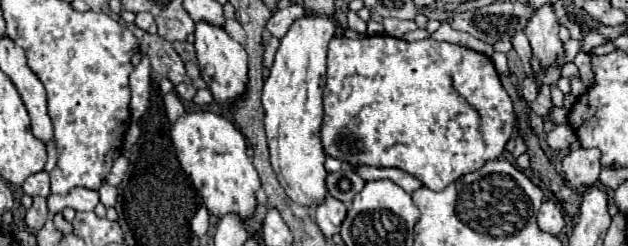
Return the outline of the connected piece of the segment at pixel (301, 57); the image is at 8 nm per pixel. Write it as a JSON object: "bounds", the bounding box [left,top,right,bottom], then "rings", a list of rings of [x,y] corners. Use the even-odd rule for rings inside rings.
{"bounds":[262,17,334,207],"rings":[[[308,17],[294,21],[284,39],[280,41],[274,65],[270,69],[270,77],[264,83],[262,91],[262,107],[264,107],[264,125],[266,125],[266,137],[268,137],[268,149],[270,149],[270,163],[272,169],[278,175],[280,185],[284,187],[286,195],[304,207],[314,207],[324,203],[328,189],[326,189],[326,169],[324,159],[326,153],[322,149],[320,141],[320,125],[322,125],[322,89],[326,79],[326,49],[328,41],[334,37],[334,21],[324,17]]]}

